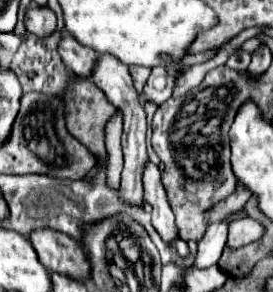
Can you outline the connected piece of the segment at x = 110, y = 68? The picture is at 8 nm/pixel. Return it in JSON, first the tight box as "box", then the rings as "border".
{"box":[92,55,148,207],"border":[[[98,55],[98,69],[94,69],[92,81],[104,91],[106,99],[122,111],[124,119],[124,133],[122,133],[122,151],[124,151],[124,171],[122,171],[122,185],[120,185],[120,199],[132,207],[142,207],[144,197],[142,197],[142,171],[148,163],[148,153],[146,153],[146,113],[140,103],[140,97],[132,85],[128,67],[122,65],[116,57],[106,57]]]}

